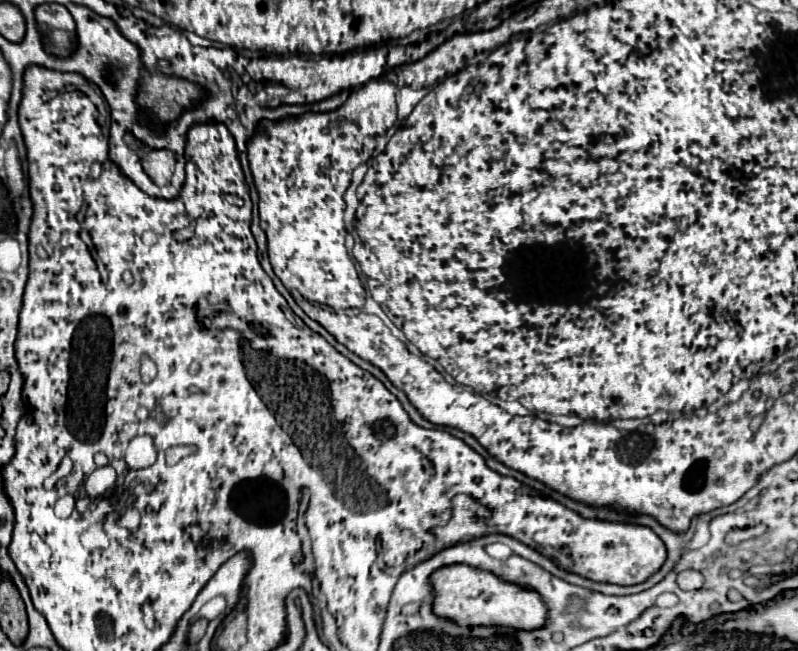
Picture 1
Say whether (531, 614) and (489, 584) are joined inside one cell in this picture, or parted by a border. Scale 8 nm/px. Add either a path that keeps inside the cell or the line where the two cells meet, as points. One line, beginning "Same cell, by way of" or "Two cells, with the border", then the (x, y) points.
Same cell, by way of (531, 613)

